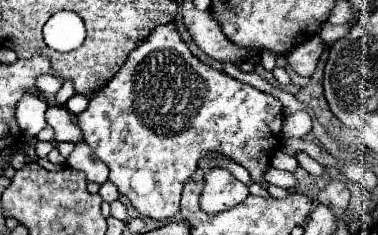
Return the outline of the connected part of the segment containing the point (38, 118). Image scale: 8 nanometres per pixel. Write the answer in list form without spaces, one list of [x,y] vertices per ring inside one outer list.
[[[26,95],[16,107],[16,121],[24,135],[38,135],[46,127],[46,101]]]

